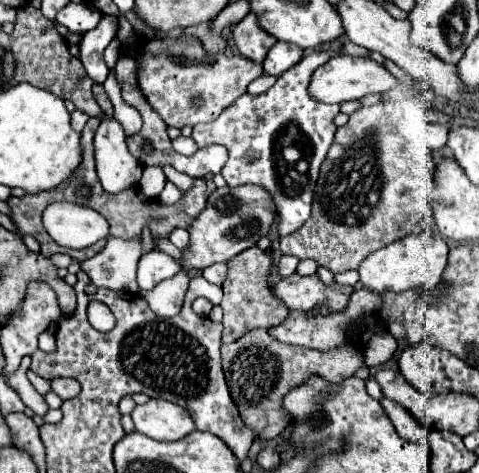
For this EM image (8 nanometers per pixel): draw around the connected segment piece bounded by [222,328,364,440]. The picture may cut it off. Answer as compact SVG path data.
M254 328L236 342L222 346L222 364L232 400L236 402L246 426L256 432L258 440L272 440L290 424L290 414L282 406L286 392L304 384L310 376L320 376L330 384L340 384L358 368L362 368L362 362L364 350L354 340L334 350L320 352L302 346L282 344L272 338L266 328Z

